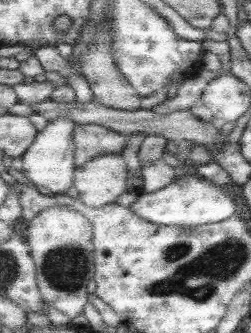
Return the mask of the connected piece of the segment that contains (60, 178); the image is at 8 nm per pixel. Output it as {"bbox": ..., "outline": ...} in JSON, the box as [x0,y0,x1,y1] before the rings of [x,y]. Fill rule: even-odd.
{"bbox":[23,116,81,195],"outline":[[[64,116],[63,118],[55,119],[37,135],[33,146],[23,157],[23,173],[31,180],[31,184],[55,195],[74,193],[78,168],[76,164],[74,130],[79,125],[81,124],[78,124],[74,118]]]}

